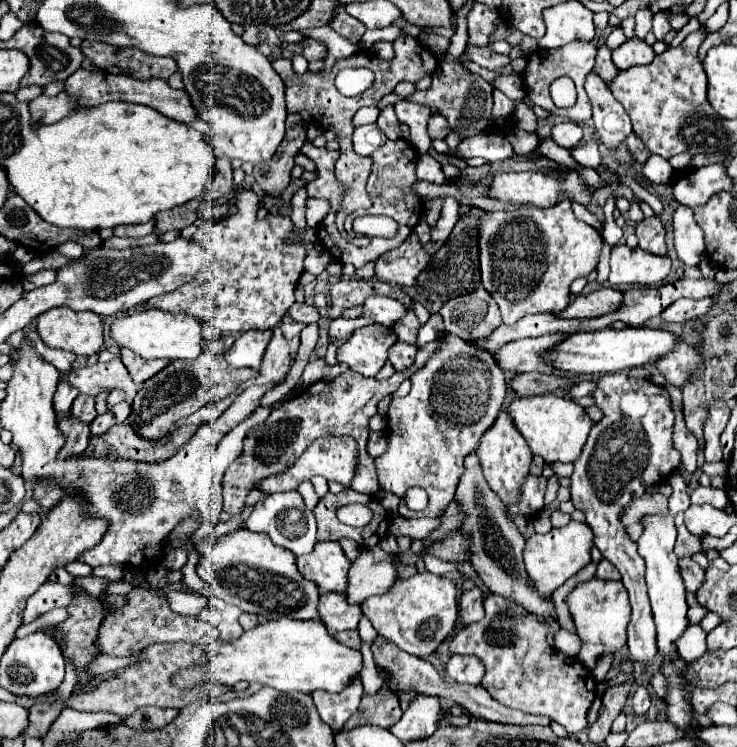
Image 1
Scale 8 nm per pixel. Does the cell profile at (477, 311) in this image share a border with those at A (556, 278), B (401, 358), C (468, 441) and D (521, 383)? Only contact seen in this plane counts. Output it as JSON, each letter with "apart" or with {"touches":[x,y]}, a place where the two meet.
{"A":{"touches":[494,301]},"B":"apart","C":{"touches":[459,337]},"D":"apart"}

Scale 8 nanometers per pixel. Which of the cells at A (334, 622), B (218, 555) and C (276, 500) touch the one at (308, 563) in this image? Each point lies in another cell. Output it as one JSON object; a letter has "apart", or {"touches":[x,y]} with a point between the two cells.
{"A":{"touches":[332,592]},"B":{"touches":[305,577]},"C":{"touches":[307,553]}}

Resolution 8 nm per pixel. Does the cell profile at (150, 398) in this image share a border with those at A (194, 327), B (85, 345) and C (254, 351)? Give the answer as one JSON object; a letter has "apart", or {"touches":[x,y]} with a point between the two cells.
{"A":{"touches":[194,358]},"B":"apart","C":{"touches":[234,366]}}

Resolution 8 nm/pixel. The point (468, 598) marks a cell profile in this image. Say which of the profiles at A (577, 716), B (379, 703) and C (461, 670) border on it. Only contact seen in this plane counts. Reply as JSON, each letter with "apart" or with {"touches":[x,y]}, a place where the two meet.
{"A":{"touches":[483,613]},"B":"apart","C":"apart"}

